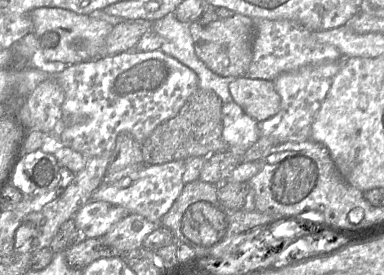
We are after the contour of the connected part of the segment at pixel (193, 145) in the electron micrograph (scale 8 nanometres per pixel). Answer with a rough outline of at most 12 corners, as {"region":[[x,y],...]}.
{"region":[[198,88],[140,144],[143,164],[229,150],[222,101]]}

